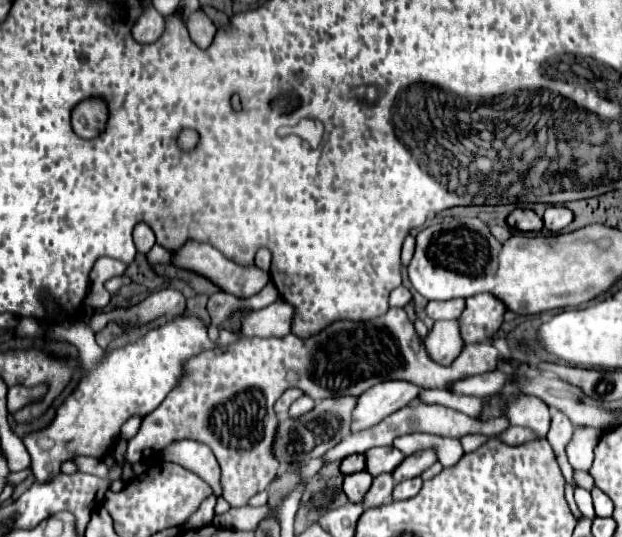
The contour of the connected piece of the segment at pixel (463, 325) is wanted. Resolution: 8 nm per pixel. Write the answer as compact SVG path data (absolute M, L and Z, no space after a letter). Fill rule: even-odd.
M488 293L468 297L466 309L458 319L464 343L480 343L492 337L502 325L504 311L506 307Z

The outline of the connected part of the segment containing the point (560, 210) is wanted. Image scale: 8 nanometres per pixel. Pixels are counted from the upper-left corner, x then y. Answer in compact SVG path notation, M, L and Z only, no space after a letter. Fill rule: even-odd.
M550 205L544 213L544 227L552 233L560 233L564 227L568 227L572 223L574 215L570 209L566 209L564 205Z

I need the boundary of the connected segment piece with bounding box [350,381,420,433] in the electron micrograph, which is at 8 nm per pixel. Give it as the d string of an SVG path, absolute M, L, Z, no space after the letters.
M384 381L376 387L364 391L358 397L358 403L352 411L350 431L358 433L362 429L370 429L394 411L410 405L412 399L420 395L420 387L404 381Z

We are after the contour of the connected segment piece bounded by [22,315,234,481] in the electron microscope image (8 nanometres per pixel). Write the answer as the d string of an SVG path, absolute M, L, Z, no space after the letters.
M196 315L172 317L138 341L108 353L96 345L94 331L82 321L72 323L70 327L54 325L52 337L76 345L82 361L82 379L74 393L68 395L56 409L50 425L40 431L26 433L22 439L32 457L32 473L40 481L48 481L52 475L58 475L60 463L76 455L102 457L108 447L114 447L120 427L128 417L144 417L152 413L166 395L178 387L178 383L186 377L186 363L192 357L228 345L234 339L230 331L220 329L220 337L214 343L208 337L208 323Z

